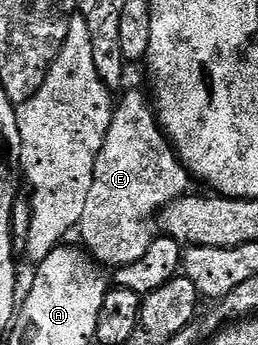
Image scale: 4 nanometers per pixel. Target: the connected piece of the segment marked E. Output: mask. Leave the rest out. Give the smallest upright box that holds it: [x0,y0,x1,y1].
[78,92,194,270]

